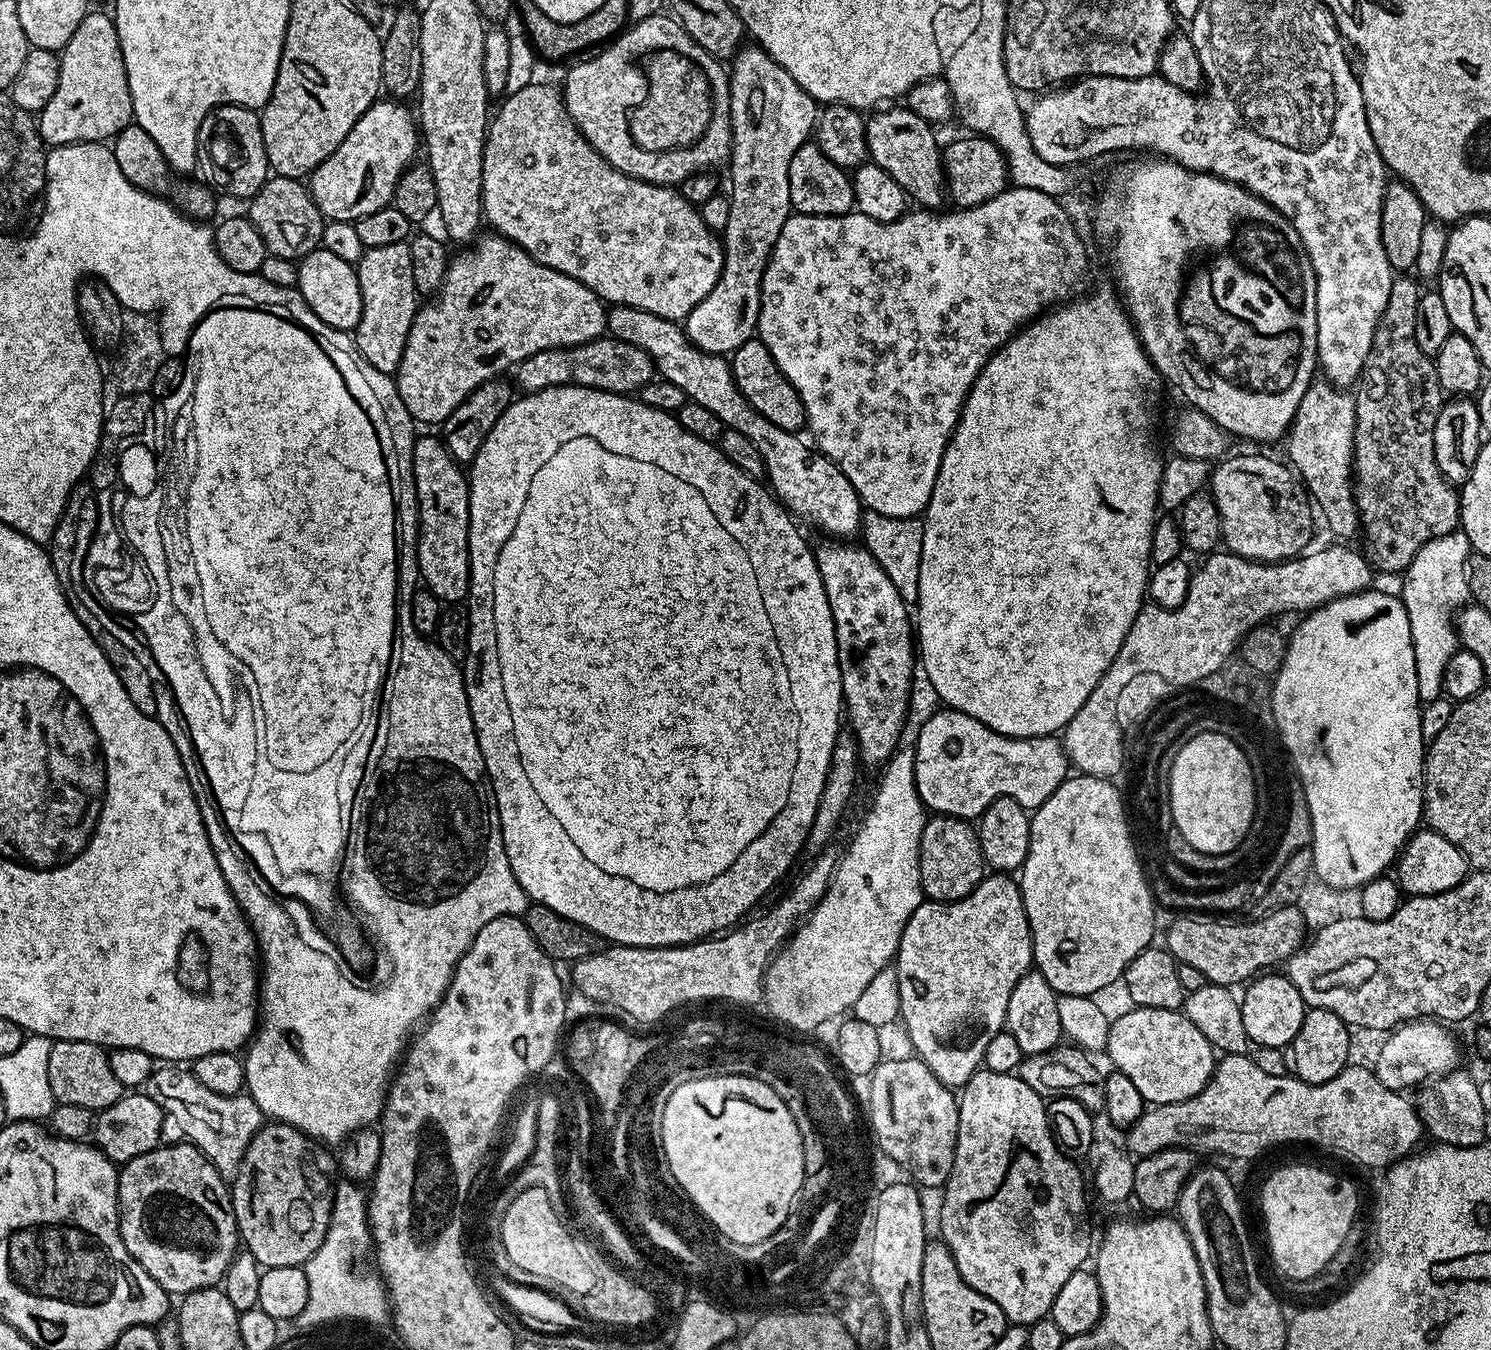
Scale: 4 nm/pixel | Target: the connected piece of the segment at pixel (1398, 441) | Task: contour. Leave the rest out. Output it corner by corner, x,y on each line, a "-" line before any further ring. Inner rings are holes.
1400,274
1390,286
1390,299
1376,327
1370,354
1360,374
1356,397
1356,429
1354,430
1354,487
1360,528
1368,543
1366,555
1373,567
1384,572
1403,573
1422,546
1460,528
1460,497
1457,489
1439,472
1434,454
1434,426
1442,405
1442,389
1438,382
1433,357
1424,356
1414,342
1414,318
1422,295
1411,275

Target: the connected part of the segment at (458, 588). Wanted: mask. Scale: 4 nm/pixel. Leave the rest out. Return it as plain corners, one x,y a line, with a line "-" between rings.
421,435
417,439
414,450
412,451
412,473
414,474
414,482
416,483
416,497
418,498
418,506
420,507
420,533
418,534
418,542
416,543
416,561
420,567
420,580
425,584
427,591
436,595
436,599
445,605
459,604
467,597
468,594
468,523
470,522
470,498
468,497
468,478
465,469
456,463
456,460
446,450
443,439
439,435
424,436

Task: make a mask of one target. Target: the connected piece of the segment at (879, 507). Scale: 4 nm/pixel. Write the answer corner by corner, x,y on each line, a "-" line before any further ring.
1009,186
1004,189
1002,194
990,198
990,202
982,202
973,208
956,208
951,210
952,212
948,212
949,210
909,210
903,216
899,216
894,222
878,222
874,218
866,218
866,214
855,210
847,212
844,216
801,216
793,214
788,217
786,226
782,226
782,234
778,234
778,242
774,246
772,256
768,260
764,277
760,283
760,313
756,323
758,339
765,344
766,350
772,355
777,369
781,371
781,374
790,382
790,386
794,386
794,390
800,395
800,401
804,407
804,415
806,417
806,432
812,435
810,437
811,443
815,445
822,455
829,456
840,467
842,474
846,474
846,478
850,478
850,486
854,486
861,505
865,509
877,511
878,514
886,515
888,518
910,519
912,517
919,517
924,509
927,508
932,497
934,482
938,478
938,470
942,466
942,454
950,442
952,431
960,420
960,411
964,408
964,399
968,397
968,391
972,388
972,383
976,381
978,374
986,366
988,359
1010,337
1016,335
1024,325
1031,324
1045,310
1051,310
1085,295
1086,288
1084,288
1084,283
1088,280
1088,248
1084,245
1084,240
1080,237
1080,232
1076,229
1075,222
1068,217
1067,210
1060,204
1063,203
1057,197
1050,194
1042,194
1042,190
1026,190
1025,188

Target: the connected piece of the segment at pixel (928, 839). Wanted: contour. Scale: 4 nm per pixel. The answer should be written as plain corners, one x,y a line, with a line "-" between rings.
933,815
925,819
920,839
920,889
930,900
947,902
966,898
986,875
977,829
956,816

